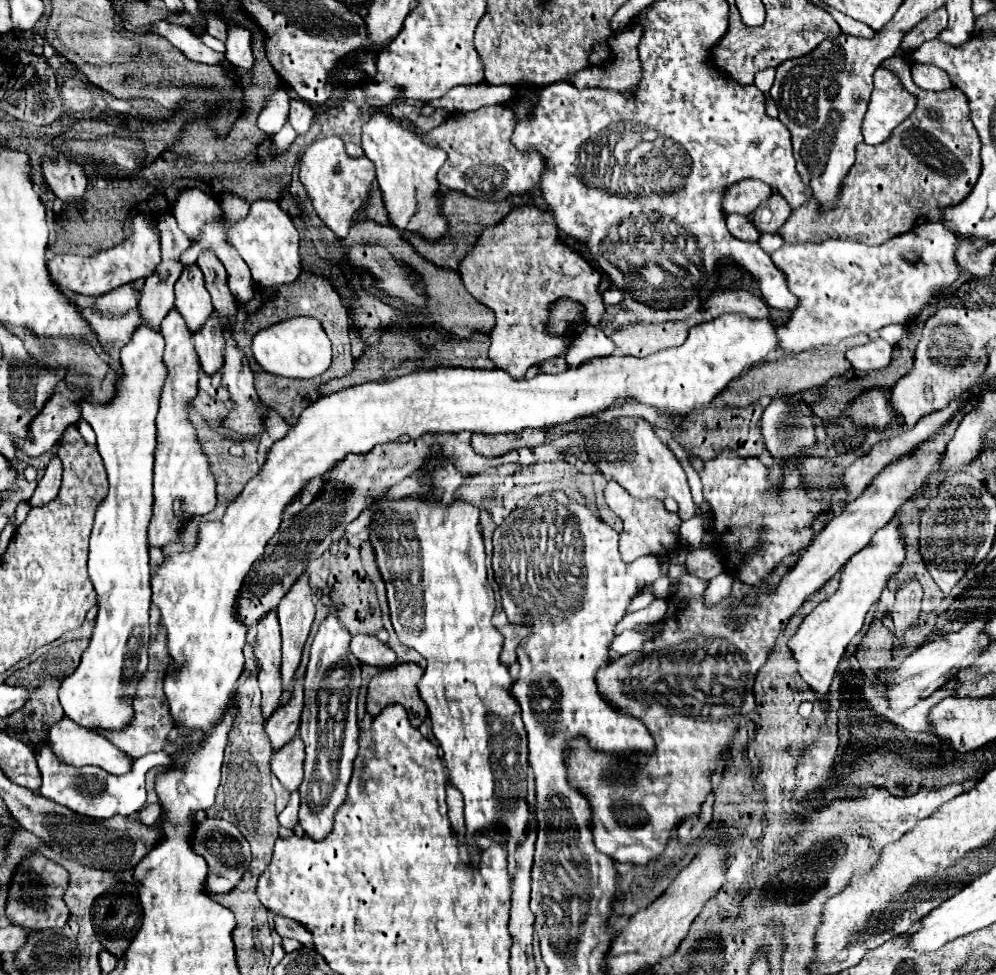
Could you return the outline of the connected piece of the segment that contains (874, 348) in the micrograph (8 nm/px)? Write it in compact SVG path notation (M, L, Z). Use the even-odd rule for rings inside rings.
M880 337L870 339L866 345L858 345L846 351L846 361L850 361L856 371L874 371L890 363L892 345Z

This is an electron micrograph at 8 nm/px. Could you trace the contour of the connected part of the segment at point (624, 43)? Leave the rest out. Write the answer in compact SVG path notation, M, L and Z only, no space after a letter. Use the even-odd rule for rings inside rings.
M632 17L626 27L618 29L610 37L610 45L612 45L610 57L604 63L600 63L600 65L594 65L594 67L584 69L584 73L576 73L576 77L568 77L568 83L570 85L576 85L578 89L598 87L598 89L620 91L620 93L636 93L636 89L640 85L640 77L642 77L640 57L636 53L636 45L640 43L640 33L644 33L644 29L640 29L640 25L636 25L636 17Z

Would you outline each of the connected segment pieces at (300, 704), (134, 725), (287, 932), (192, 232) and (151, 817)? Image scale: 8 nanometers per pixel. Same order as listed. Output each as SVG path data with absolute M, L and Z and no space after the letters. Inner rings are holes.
M304 677L294 681L292 697L284 705L280 705L280 709L276 709L276 713L266 721L266 733L274 749L280 749L298 733L302 709L304 709Z
M158 627L154 639L150 641L148 657L150 657L148 669L146 669L144 677L140 679L140 689L136 691L134 719L128 723L128 729L118 729L116 733L98 731L112 745L116 745L120 751L128 753L128 757L132 757L132 761L140 759L146 753L162 751L168 737L170 737L170 731L174 731L172 729L172 717L168 717L168 701L164 701L164 689L160 685L160 681L164 681L164 673L168 673L168 669L172 669L172 661L168 661L168 649L164 645L164 627Z
M276 916L274 923L276 932L282 938L296 939L296 941L300 941L302 945L312 943L312 935L308 935L308 931L302 929L297 921L283 916Z
M188 189L178 197L174 205L174 217L180 229L192 241L196 241L200 235L200 229L206 223L222 221L222 207L216 203L214 197L202 193L200 189Z
M158 803L144 805L144 809L140 811L140 821L144 825L154 825L158 819L160 819L160 805Z

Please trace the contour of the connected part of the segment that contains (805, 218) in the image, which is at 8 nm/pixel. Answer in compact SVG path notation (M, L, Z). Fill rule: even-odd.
M900 55L883 61L882 66L898 73L904 87L918 97L918 107L902 127L894 129L888 141L880 145L860 143L856 147L856 163L844 177L840 201L832 211L816 211L818 205L814 197L792 211L784 197L772 193L764 181L744 179L726 189L722 201L724 213L750 217L754 209L768 199L756 209L752 221L758 231L780 233L786 243L804 243L804 239L810 237L834 237L864 245L882 245L922 223L940 221L944 207L964 201L980 177L980 137L970 121L968 99L956 87L938 93L920 91L912 80L911 65Z

